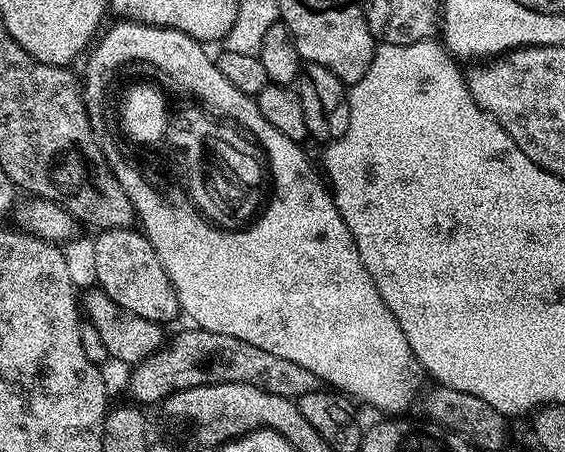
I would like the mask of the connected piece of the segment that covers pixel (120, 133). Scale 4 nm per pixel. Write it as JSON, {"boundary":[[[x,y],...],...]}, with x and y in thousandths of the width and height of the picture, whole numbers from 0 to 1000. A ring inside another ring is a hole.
{"boundary":[[[207,46],[202,53],[193,71],[188,66],[170,88],[163,106],[165,124],[158,131],[150,175],[147,166],[147,208],[152,230],[161,239],[165,285],[175,301],[193,369],[235,447],[248,509],[267,533],[281,577],[288,577],[288,595],[296,595],[296,613],[303,613],[303,631],[310,639],[322,690],[329,699],[335,695],[350,726],[386,732],[421,748],[423,754],[442,757],[487,790],[501,790],[558,825],[570,850],[623,878],[634,894],[648,892],[667,909],[681,909],[674,914],[688,923],[708,920],[708,909],[720,907],[745,865],[745,801],[731,779],[713,728],[706,723],[706,710],[699,710],[692,684],[674,662],[671,639],[664,639],[664,622],[657,622],[657,604],[650,604],[635,569],[635,551],[628,542],[621,507],[614,507],[600,462],[589,451],[589,434],[577,398],[565,378],[561,389],[559,374],[533,336],[535,319],[501,303],[494,285],[485,285],[473,270],[473,259],[458,250],[453,217],[430,206],[430,197],[416,197],[416,188],[409,188],[409,179],[402,179],[402,170],[388,162],[379,124],[370,124],[363,115],[368,111],[350,88],[301,60],[265,60],[262,51],[234,46]],[[271,299],[285,299],[285,319],[280,325]]]}

